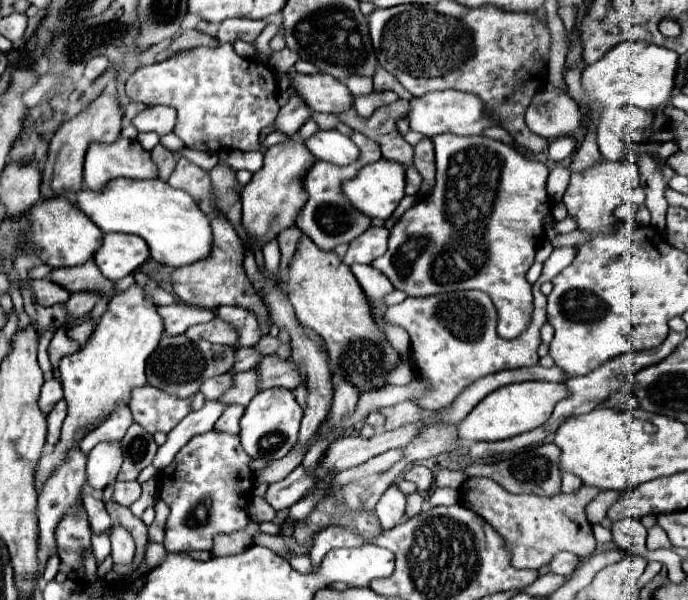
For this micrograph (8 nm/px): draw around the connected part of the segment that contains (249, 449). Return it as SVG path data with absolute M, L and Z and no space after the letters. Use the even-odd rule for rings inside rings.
M270 388L264 392L258 392L256 398L246 406L244 416L240 418L240 438L246 454L250 458L264 458L264 460L276 460L284 458L298 440L302 420L302 408L298 406L292 390L286 388Z

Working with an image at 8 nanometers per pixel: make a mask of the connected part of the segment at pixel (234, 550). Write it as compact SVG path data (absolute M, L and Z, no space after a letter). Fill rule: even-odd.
M251 522L244 530L217 535L213 540L212 555L226 557L244 552L253 545L252 536L260 532L258 525Z

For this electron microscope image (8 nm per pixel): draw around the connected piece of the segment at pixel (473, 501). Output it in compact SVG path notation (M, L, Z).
M474 476L466 478L464 484L458 488L458 492L460 492L460 504L470 510L474 510L476 506L476 514L480 514L504 538L504 544L512 554L510 562L514 568L538 570L540 566L548 564L554 558L554 554L562 550L586 558L596 548L592 526L584 514L586 504L598 494L596 488L582 486L574 494L562 492L552 498L546 498L534 494L510 494L502 486L498 486L498 482Z

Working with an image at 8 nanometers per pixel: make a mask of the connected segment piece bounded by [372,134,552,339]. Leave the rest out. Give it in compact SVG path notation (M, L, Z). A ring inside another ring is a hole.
M440 134L432 138L434 148L436 148L436 184L432 190L432 196L420 200L416 206L412 206L390 230L390 240L388 240L388 250L380 258L372 262L374 268L384 272L388 280L394 284L394 288L404 290L408 296L430 296L430 294L442 294L442 292L452 292L452 290L482 290L490 294L496 310L498 310L498 334L505 339L513 339L519 336L530 324L530 314L532 314L532 286L526 280L526 272L534 262L536 246L540 244L544 236L544 216L550 212L550 200L546 194L546 178L548 178L548 168L538 162L538 160L526 160L516 148L486 138L486 136L454 136L454 134Z

